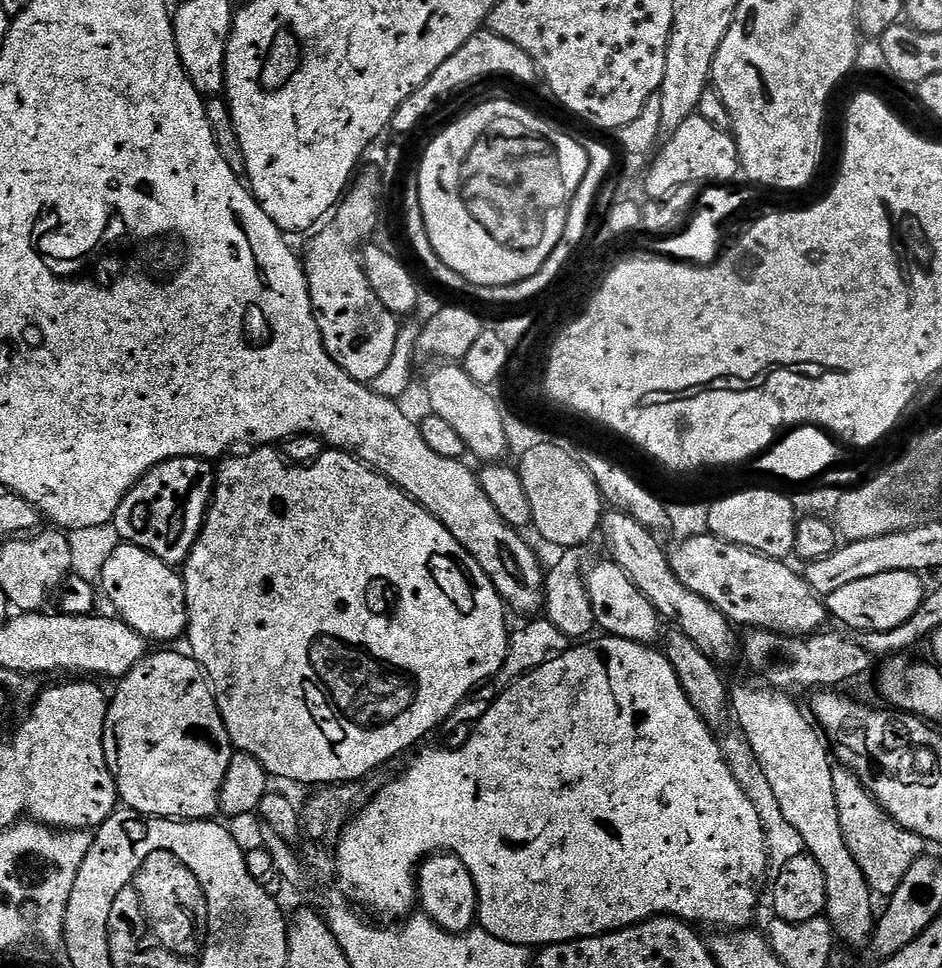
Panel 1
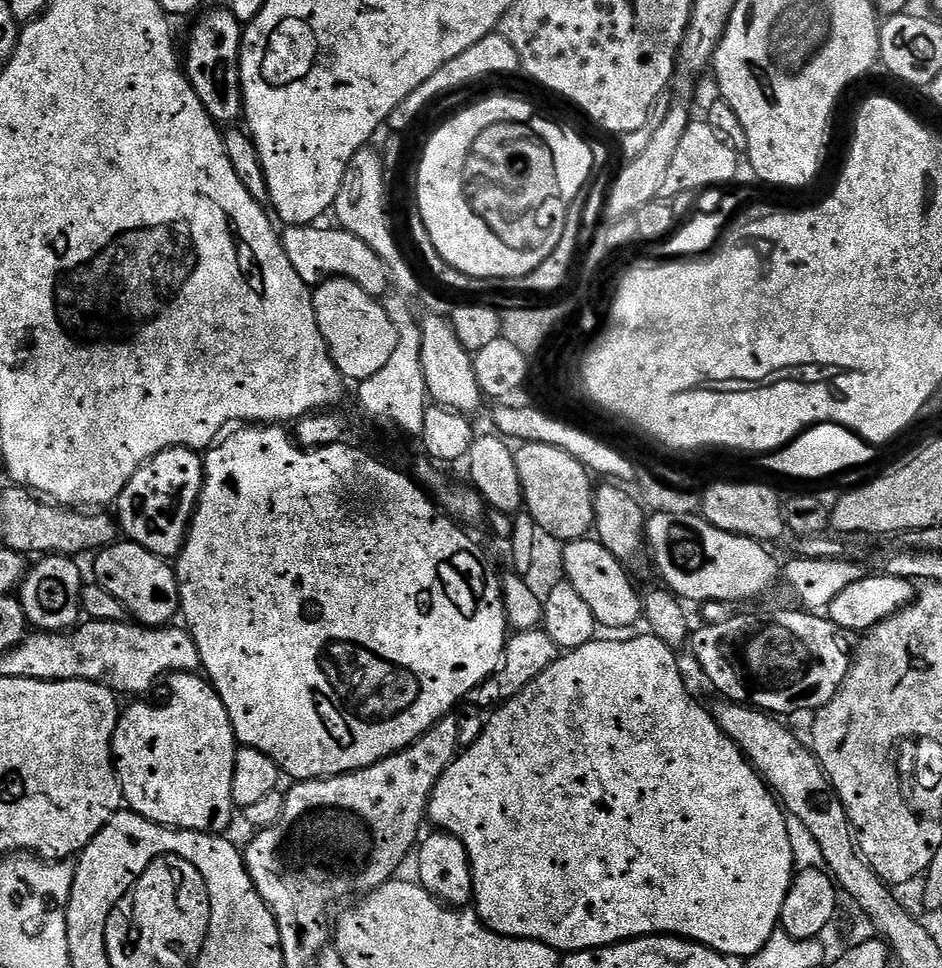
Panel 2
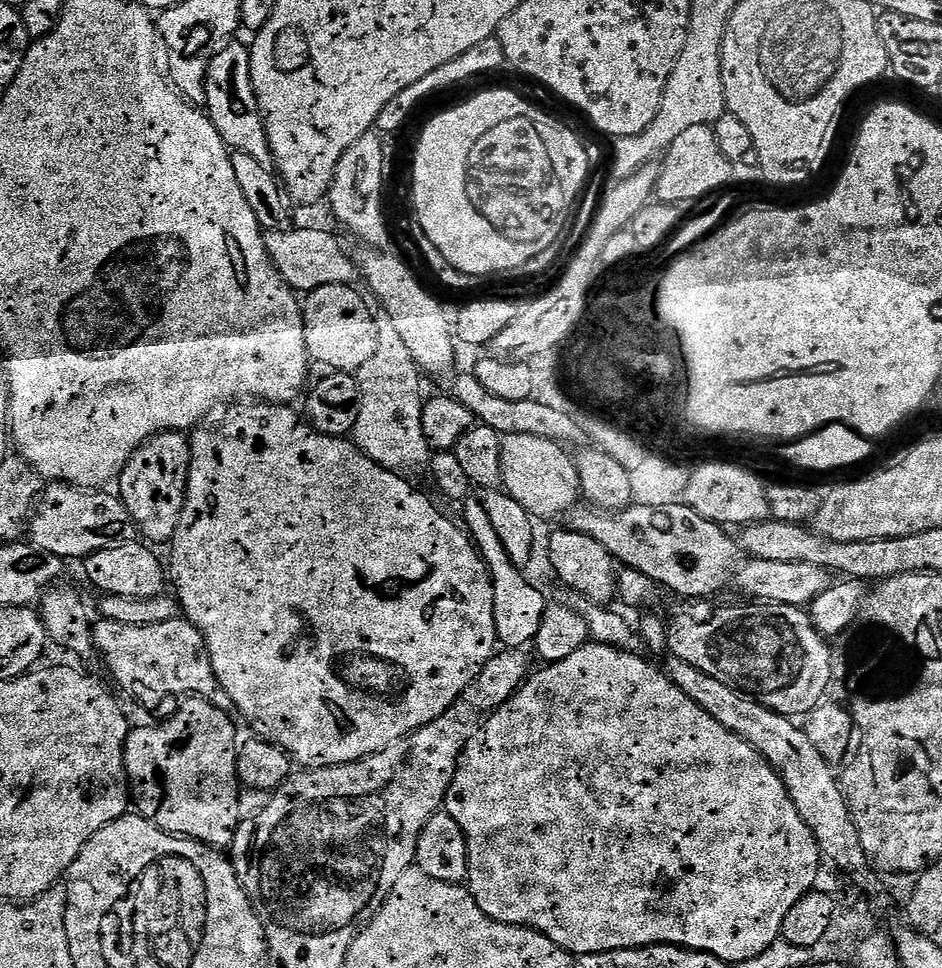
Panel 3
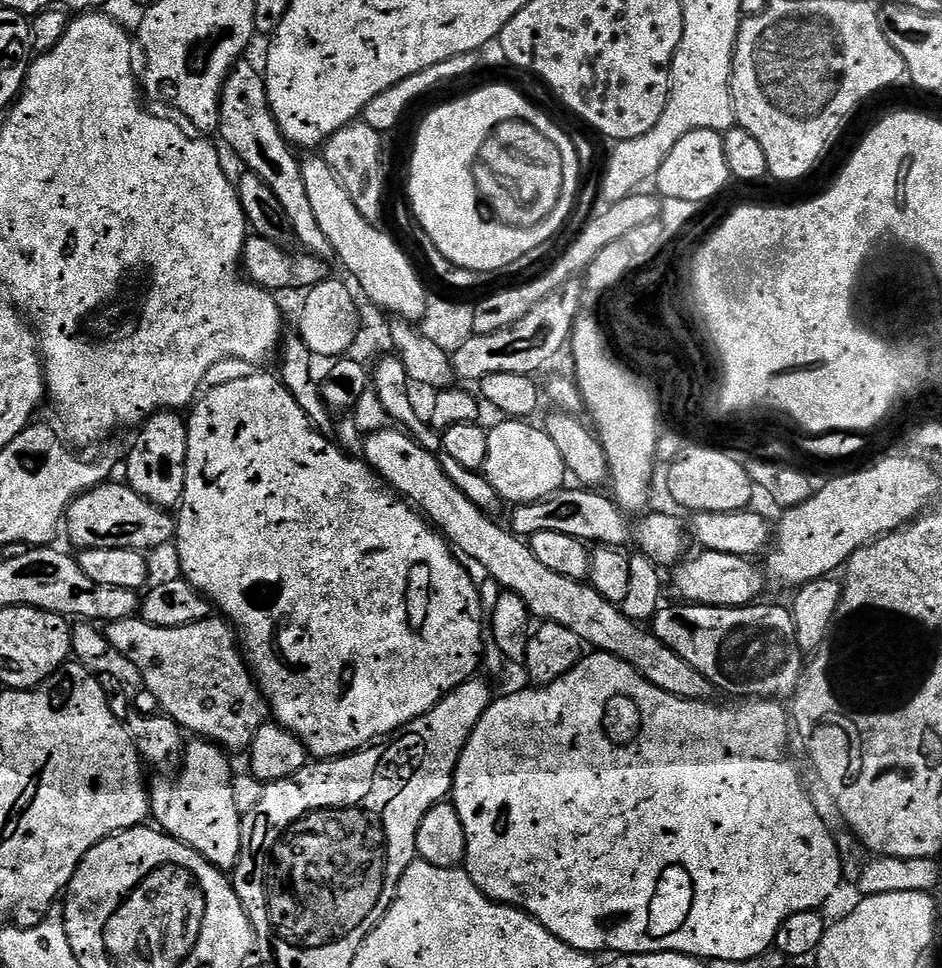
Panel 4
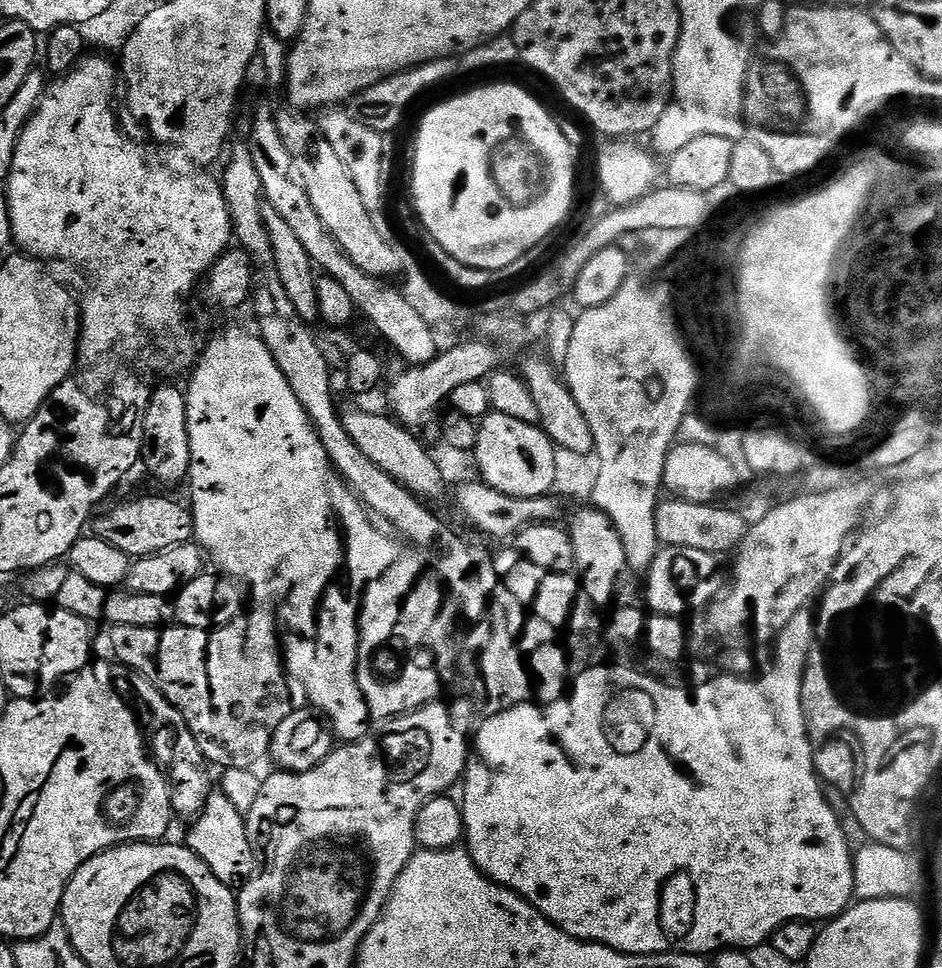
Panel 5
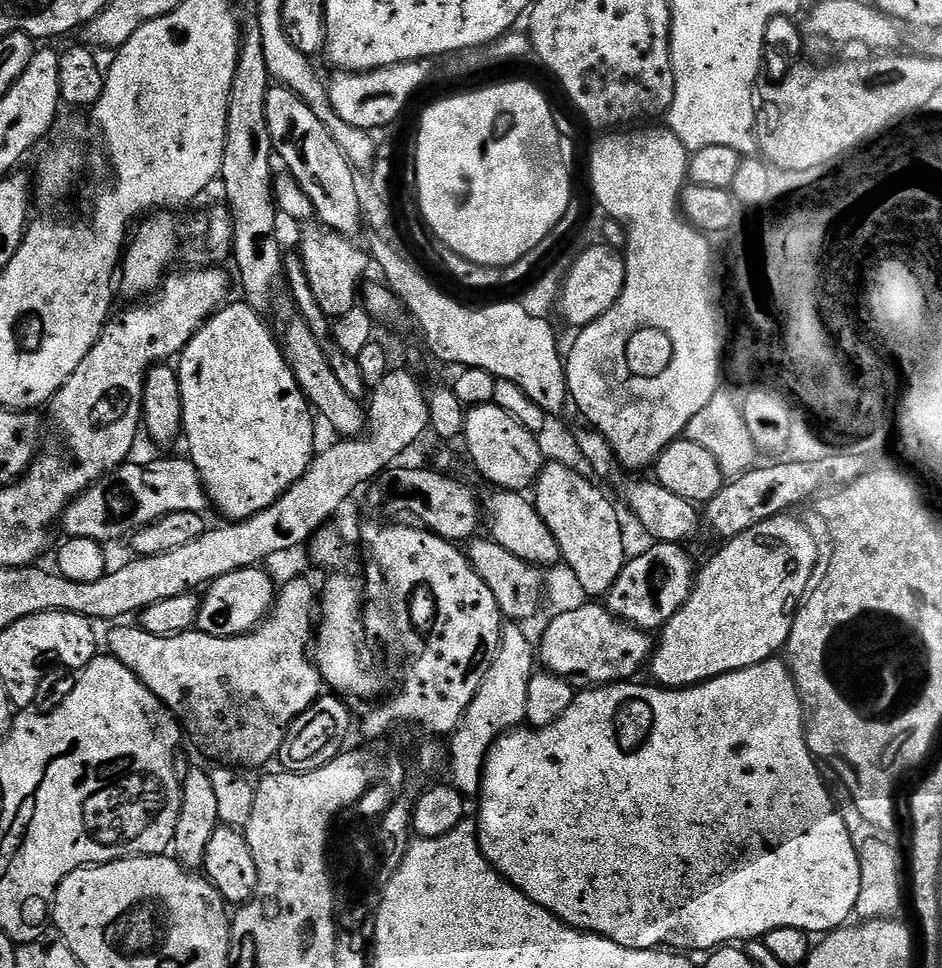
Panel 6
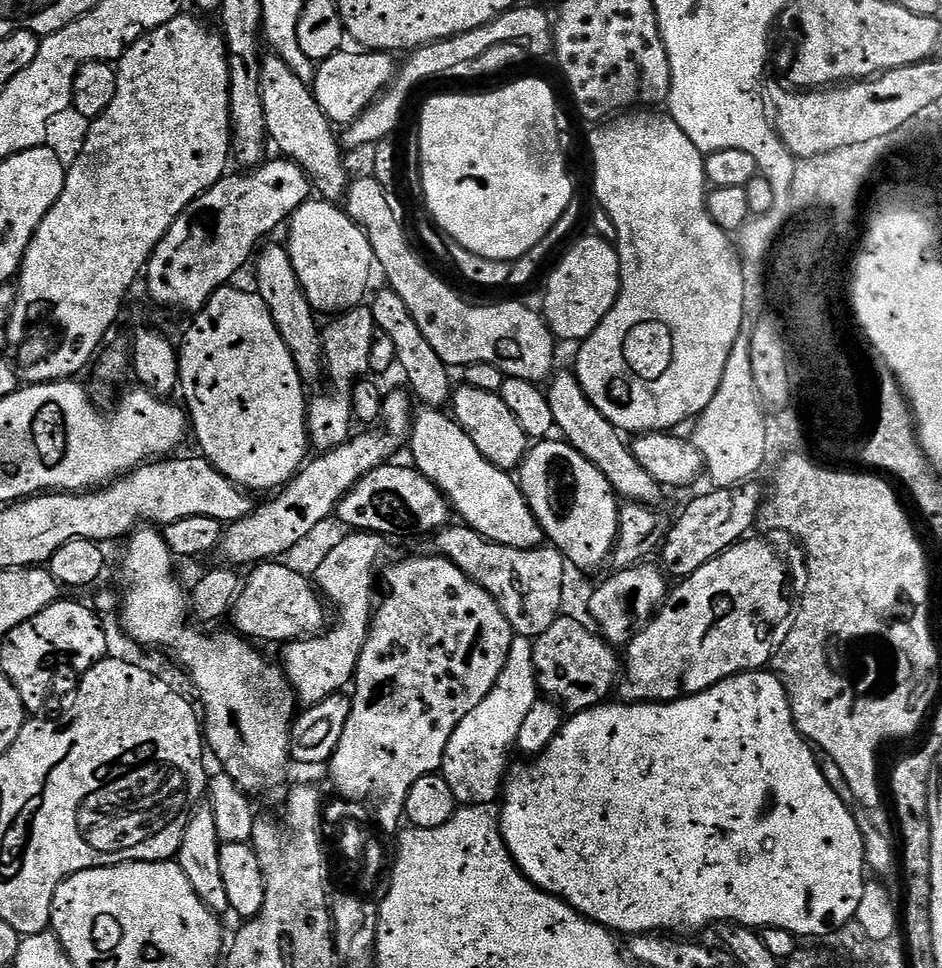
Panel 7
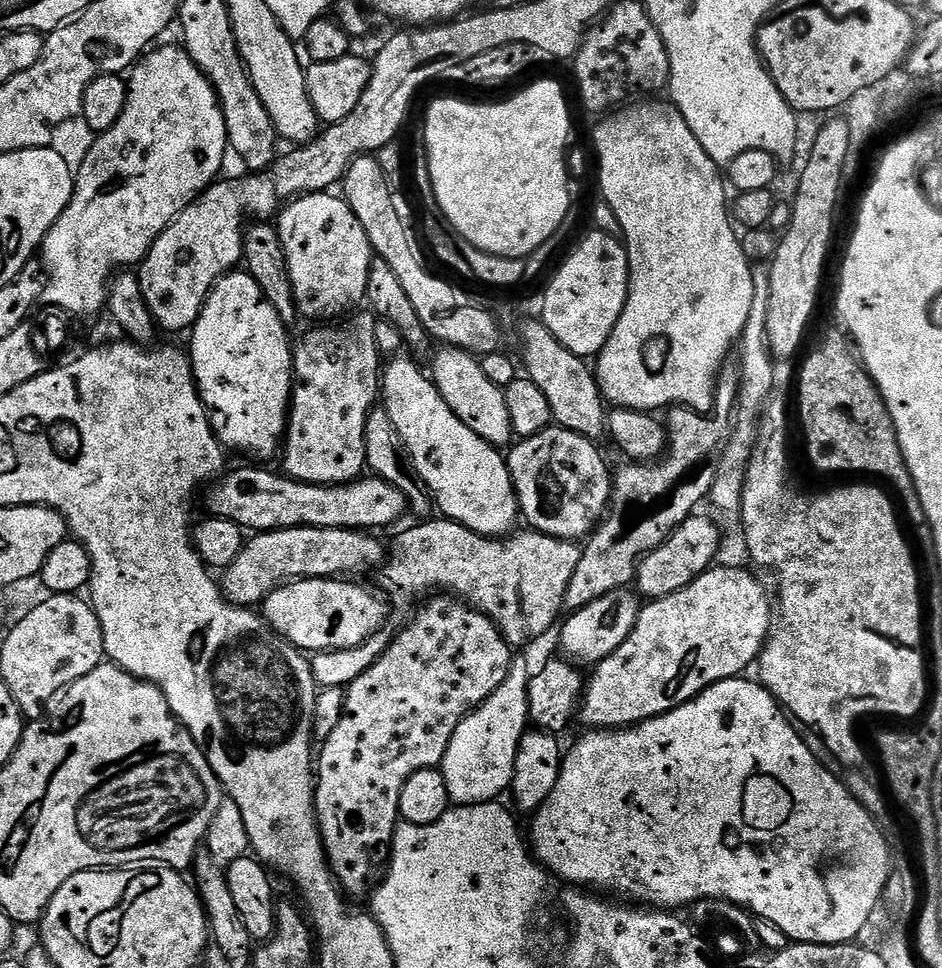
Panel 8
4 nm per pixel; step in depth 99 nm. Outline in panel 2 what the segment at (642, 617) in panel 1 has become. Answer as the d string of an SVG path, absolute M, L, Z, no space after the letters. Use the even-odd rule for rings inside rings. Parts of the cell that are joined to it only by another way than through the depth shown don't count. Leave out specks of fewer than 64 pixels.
M595 538L570 540L563 545L564 569L563 579L578 590L578 595L586 606L590 606L590 614L594 614L597 625L604 628L624 628L627 624L639 621L642 616L642 596L632 585L629 569L620 563L606 546L602 546Z

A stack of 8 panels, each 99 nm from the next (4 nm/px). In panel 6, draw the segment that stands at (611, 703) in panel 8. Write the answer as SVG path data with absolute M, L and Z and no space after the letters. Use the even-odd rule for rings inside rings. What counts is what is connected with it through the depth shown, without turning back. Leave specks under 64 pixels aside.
M783 514L750 526L723 546L709 558L701 572L699 569L688 601L659 633L660 640L658 636L650 661L651 679L659 687L693 688L722 674L741 672L743 668L773 659L779 653L776 651L788 643L793 619L813 583L812 571L820 560L811 530L792 514Z

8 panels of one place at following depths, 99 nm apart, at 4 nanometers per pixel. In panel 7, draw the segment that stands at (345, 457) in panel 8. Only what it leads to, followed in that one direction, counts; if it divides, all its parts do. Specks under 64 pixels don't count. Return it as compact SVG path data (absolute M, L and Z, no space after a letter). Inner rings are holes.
M371 307L352 308L337 315L322 330L325 369L331 386L324 394L311 399L308 407L309 443L320 452L332 450L347 441L352 434L352 390L356 381L365 377L370 370L370 347L373 334L377 331Z

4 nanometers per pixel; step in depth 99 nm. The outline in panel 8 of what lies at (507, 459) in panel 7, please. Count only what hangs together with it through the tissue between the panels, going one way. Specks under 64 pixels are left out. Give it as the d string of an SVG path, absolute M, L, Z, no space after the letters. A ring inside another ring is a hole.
M447 346L439 350L441 352L432 360L430 379L442 394L446 406L450 406L455 416L462 422L466 422L466 426L470 426L470 430L474 430L474 434L478 434L478 438L482 438L487 444L511 445L514 433L510 422L510 412L506 410L504 389L494 386L494 382L490 382L486 374L482 374L480 361L473 353Z

